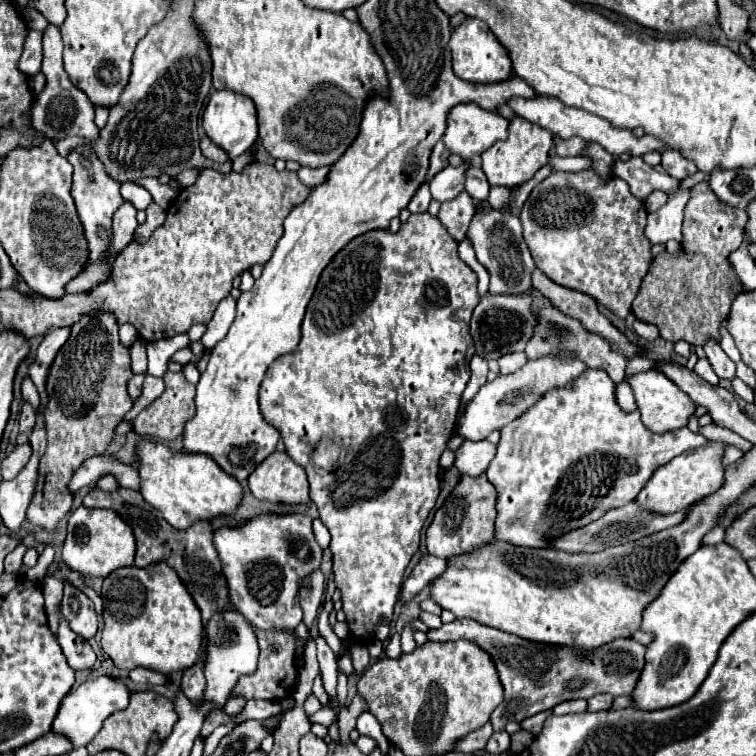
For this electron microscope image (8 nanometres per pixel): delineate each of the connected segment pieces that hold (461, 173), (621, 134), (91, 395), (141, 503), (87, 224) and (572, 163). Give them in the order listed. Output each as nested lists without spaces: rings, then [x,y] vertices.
[[[462,163],[460,167],[448,165],[448,167],[442,169],[440,173],[436,173],[436,175],[430,179],[432,199],[438,201],[438,203],[446,203],[446,201],[452,201],[454,197],[458,197],[458,195],[464,191],[466,169],[468,169],[468,165]]]
[[[538,95],[534,99],[514,99],[514,103],[508,103],[516,115],[522,115],[526,121],[536,123],[540,127],[544,127],[546,131],[550,131],[552,135],[560,137],[560,139],[570,139],[570,137],[582,137],[586,141],[594,141],[598,145],[602,145],[608,153],[612,153],[614,157],[622,155],[622,153],[630,153],[630,155],[646,155],[650,151],[658,151],[664,153],[668,147],[666,143],[662,143],[658,137],[654,135],[644,135],[644,137],[634,137],[630,129],[622,129],[622,127],[614,127],[612,123],[606,123],[606,119],[598,117],[598,115],[590,115],[588,111],[582,109],[574,109],[568,107],[564,103],[560,103],[554,97],[546,97],[546,95]]]
[[[94,313],[92,317],[82,317],[76,325],[72,325],[72,333],[68,343],[58,351],[54,365],[48,375],[48,405],[46,405],[46,431],[48,431],[48,447],[44,457],[40,459],[40,469],[38,469],[38,483],[36,483],[36,493],[34,499],[28,507],[28,521],[48,529],[50,533],[56,533],[58,521],[70,511],[72,507],[72,493],[68,491],[68,481],[70,475],[80,467],[88,457],[100,455],[106,451],[114,437],[114,427],[122,421],[124,413],[132,409],[132,399],[126,395],[126,385],[132,379],[132,369],[130,369],[130,353],[128,347],[124,347],[118,341],[118,325],[114,315],[110,313]]]
[[[94,487],[84,497],[84,505],[114,509],[122,515],[122,519],[132,527],[134,537],[136,537],[136,567],[148,567],[150,563],[158,563],[158,561],[168,563],[178,573],[180,581],[192,595],[196,607],[200,609],[204,629],[214,613],[236,609],[228,595],[228,583],[222,573],[222,565],[220,565],[220,559],[218,559],[218,553],[214,547],[214,531],[212,531],[210,523],[196,523],[188,531],[174,531],[174,527],[170,527],[162,519],[162,513],[156,511],[154,507],[150,507],[138,491],[130,491],[130,489],[122,489],[122,487],[112,493],[106,493],[106,491]]]
[[[78,145],[70,155],[66,157],[74,165],[74,183],[72,183],[72,197],[76,201],[76,209],[80,215],[80,221],[84,225],[84,233],[90,247],[90,263],[100,259],[104,251],[110,247],[110,217],[120,207],[120,183],[112,179],[100,159],[96,157],[94,149],[90,145]]]
[[[578,155],[578,157],[550,157],[550,163],[554,163],[554,171],[584,171],[590,169],[592,159],[586,155]]]

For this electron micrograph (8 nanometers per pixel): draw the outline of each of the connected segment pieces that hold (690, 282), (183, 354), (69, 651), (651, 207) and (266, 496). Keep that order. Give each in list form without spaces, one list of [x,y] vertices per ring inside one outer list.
[[[708,181],[694,185],[682,227],[682,255],[656,255],[632,303],[636,319],[656,325],[660,337],[670,343],[686,341],[694,347],[704,347],[708,339],[720,341],[720,325],[730,313],[734,293],[742,291],[728,257],[744,241],[746,221],[746,211],[720,201]]]
[[[185,347],[174,353],[169,362],[177,362],[181,365],[185,365],[188,363],[196,364],[204,355],[205,351],[206,349],[203,350],[200,354],[194,356],[191,349],[189,347]]]
[[[60,617],[60,627],[58,627],[58,643],[68,659],[68,665],[74,669],[74,671],[80,671],[80,669],[92,669],[94,661],[96,661],[96,655],[90,647],[88,641],[84,641],[82,637],[74,635],[66,623],[62,623],[62,617]]]
[[[656,189],[656,191],[652,191],[652,193],[646,197],[644,203],[646,203],[646,209],[648,209],[648,211],[656,211],[658,207],[662,207],[664,201],[666,201],[666,193]]]
[[[272,453],[268,459],[264,459],[248,477],[248,487],[252,495],[260,501],[270,503],[284,503],[284,505],[298,505],[308,503],[308,481],[302,467],[296,467],[296,463],[286,453]]]

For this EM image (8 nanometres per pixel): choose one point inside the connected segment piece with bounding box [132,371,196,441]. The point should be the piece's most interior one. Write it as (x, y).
(164, 418)

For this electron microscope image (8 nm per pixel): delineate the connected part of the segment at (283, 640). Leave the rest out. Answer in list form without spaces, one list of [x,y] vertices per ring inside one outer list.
[[[274,629],[274,631],[256,631],[260,645],[260,659],[254,673],[244,675],[236,681],[232,697],[244,699],[266,699],[266,701],[282,701],[292,697],[292,689],[296,687],[298,667],[296,667],[296,637],[290,631]]]

